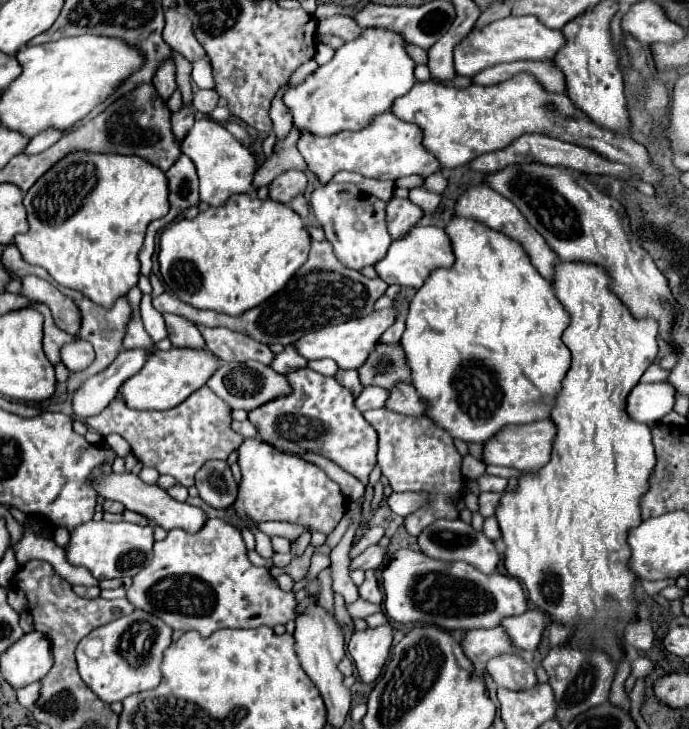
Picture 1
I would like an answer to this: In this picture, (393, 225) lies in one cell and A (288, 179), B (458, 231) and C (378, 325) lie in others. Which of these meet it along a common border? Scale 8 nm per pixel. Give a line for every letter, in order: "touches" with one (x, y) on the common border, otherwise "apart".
A: apart
B: apart
C: apart

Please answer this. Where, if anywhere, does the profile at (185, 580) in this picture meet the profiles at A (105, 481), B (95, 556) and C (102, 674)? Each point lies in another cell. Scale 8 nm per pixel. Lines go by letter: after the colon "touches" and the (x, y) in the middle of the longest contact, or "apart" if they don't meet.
A: touches (187, 529)
B: touches (148, 562)
C: touches (156, 617)

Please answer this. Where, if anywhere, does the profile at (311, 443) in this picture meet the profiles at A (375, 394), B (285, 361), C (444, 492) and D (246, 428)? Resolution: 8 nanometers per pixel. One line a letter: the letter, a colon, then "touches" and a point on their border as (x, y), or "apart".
A: touches (357, 407)
B: touches (295, 369)
C: touches (376, 433)
D: touches (254, 427)

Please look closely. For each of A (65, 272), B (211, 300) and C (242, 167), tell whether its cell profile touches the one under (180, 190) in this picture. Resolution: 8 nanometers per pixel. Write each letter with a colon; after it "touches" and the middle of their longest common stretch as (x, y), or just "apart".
A: touches (154, 219)
B: touches (172, 222)
C: touches (196, 172)

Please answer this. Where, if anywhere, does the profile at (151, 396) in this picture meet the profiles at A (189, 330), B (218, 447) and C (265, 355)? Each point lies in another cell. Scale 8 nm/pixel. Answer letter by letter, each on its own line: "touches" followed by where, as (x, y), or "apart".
A: touches (188, 347)
B: touches (157, 409)
C: touches (213, 353)

